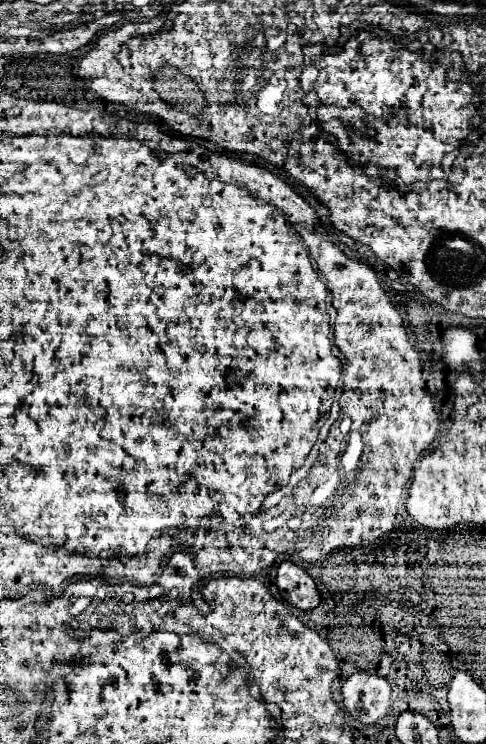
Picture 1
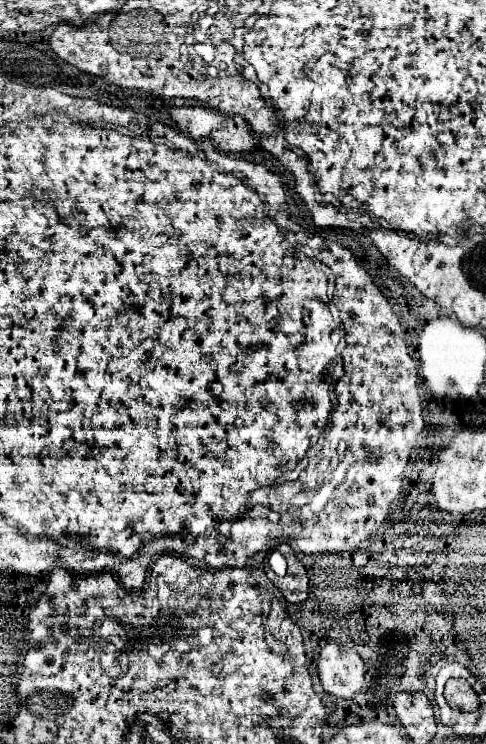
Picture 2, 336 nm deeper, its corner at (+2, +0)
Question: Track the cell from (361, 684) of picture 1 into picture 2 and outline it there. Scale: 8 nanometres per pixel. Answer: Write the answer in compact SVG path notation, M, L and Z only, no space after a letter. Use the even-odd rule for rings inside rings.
M325 643L319 655L319 679L327 693L351 699L363 685L365 665L361 657L339 643Z

